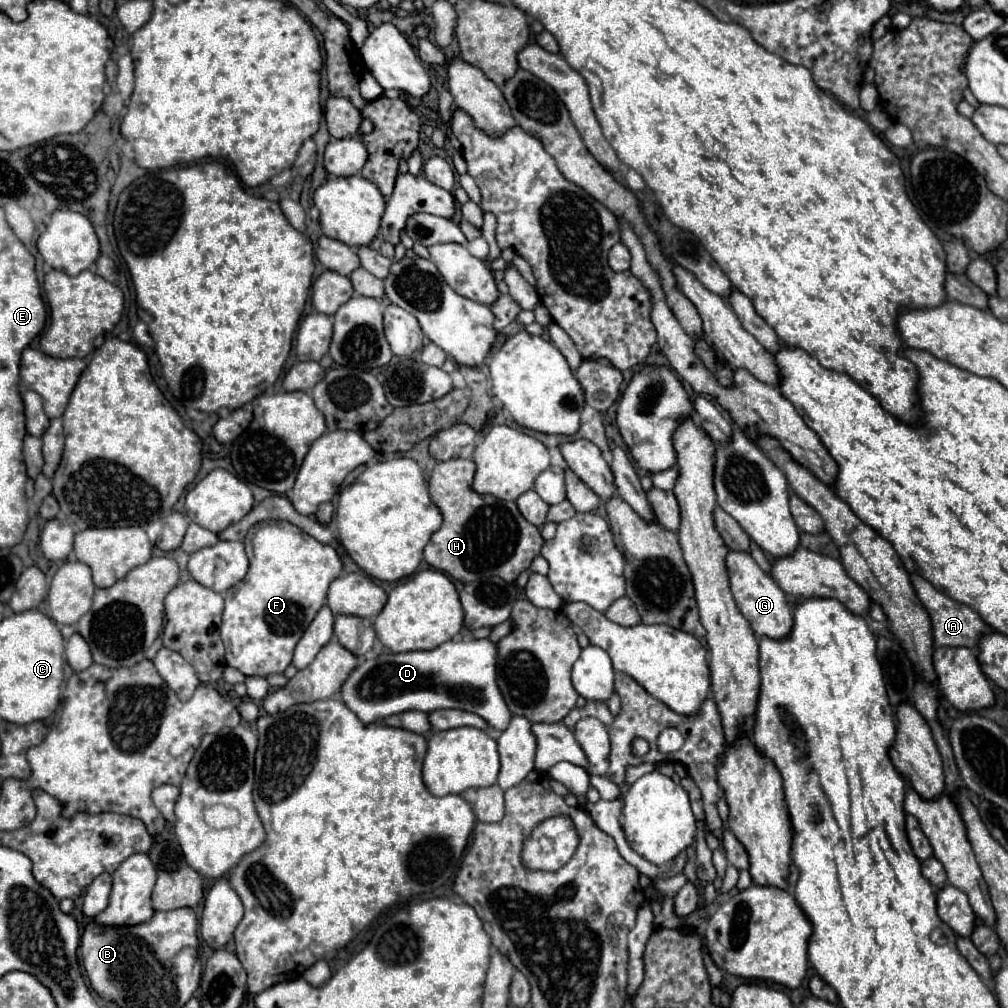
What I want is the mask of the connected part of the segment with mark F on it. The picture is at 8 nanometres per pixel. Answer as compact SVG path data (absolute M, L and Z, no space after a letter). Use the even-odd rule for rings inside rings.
M287 521L255 523L245 535L245 551L249 557L249 571L245 579L241 579L225 593L221 641L225 641L227 665L239 669L243 675L267 677L271 673L283 673L291 663L297 641L301 639L303 631L309 627L317 611L325 605L329 583L339 577L343 565L333 547L321 545L317 539L309 537L299 527Z

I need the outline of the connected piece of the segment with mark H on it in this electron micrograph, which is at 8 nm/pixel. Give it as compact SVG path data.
M449 459L435 465L429 479L429 495L443 515L443 525L427 543L425 561L463 583L493 575L513 583L539 555L543 537L535 525L525 521L513 501L479 495L471 487L473 475L475 463L471 459Z

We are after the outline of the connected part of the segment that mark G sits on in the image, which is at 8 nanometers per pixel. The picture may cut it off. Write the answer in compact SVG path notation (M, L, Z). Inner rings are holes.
M729 549L725 563L727 563L733 599L739 607L739 611L743 613L743 617L749 621L753 633L757 637L761 637L761 635L785 637L785 633L789 633L789 603L787 603L785 593L777 587L777 583L745 551Z

